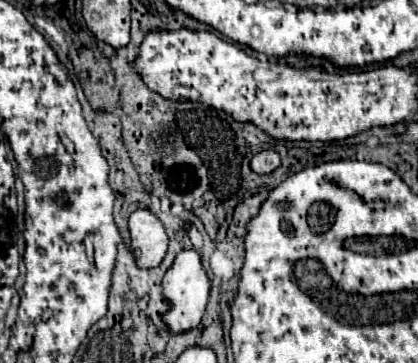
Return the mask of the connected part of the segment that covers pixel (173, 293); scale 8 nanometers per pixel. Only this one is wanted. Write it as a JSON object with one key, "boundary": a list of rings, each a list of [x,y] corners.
{"boundary":[[[182,250],[172,268],[166,272],[164,280],[162,280],[162,292],[164,292],[164,298],[168,300],[170,304],[170,310],[164,314],[164,322],[168,324],[168,328],[172,332],[186,332],[186,330],[192,330],[200,324],[204,312],[206,312],[206,304],[208,304],[208,296],[210,296],[210,288],[212,288],[212,282],[206,274],[206,270],[202,268],[202,256],[198,250]]]}

